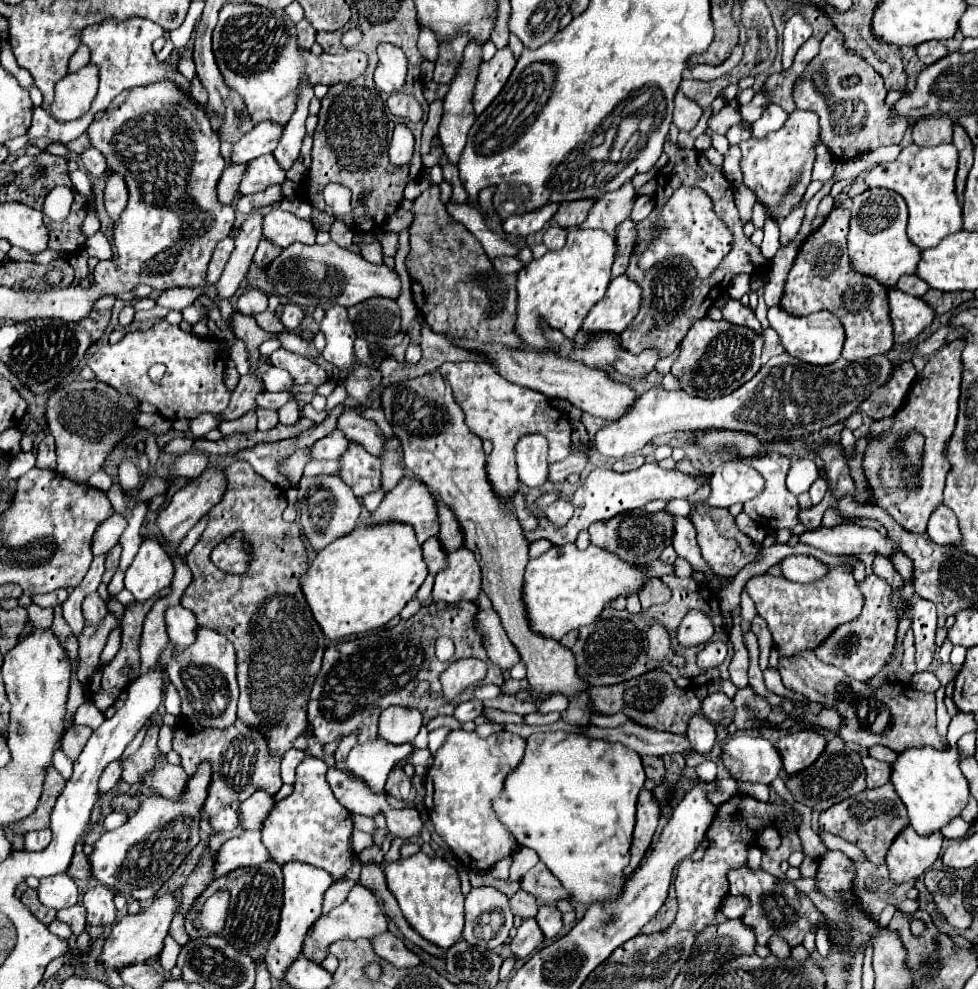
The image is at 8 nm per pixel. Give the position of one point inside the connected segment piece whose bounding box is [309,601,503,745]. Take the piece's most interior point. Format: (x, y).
(359, 678)

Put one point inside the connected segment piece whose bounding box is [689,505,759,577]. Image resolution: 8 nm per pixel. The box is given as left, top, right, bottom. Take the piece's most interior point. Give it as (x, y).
(723, 546)

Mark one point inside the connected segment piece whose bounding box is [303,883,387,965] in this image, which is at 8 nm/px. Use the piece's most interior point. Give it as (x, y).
(360, 916)

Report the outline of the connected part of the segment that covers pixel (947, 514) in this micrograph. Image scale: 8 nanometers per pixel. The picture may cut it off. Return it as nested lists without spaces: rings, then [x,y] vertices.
[[[941,505],[927,523],[927,535],[937,545],[961,545],[961,531],[957,525],[957,517],[951,513],[949,507]]]

